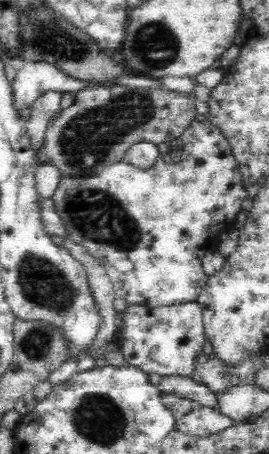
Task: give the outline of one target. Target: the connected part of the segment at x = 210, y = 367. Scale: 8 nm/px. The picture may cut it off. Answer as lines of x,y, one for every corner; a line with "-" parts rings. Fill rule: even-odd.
202,351
196,353
192,366
194,366
193,375
200,376
201,382
205,383
214,393
242,383
240,375
236,373
238,364
226,363
215,353
211,355
206,355

